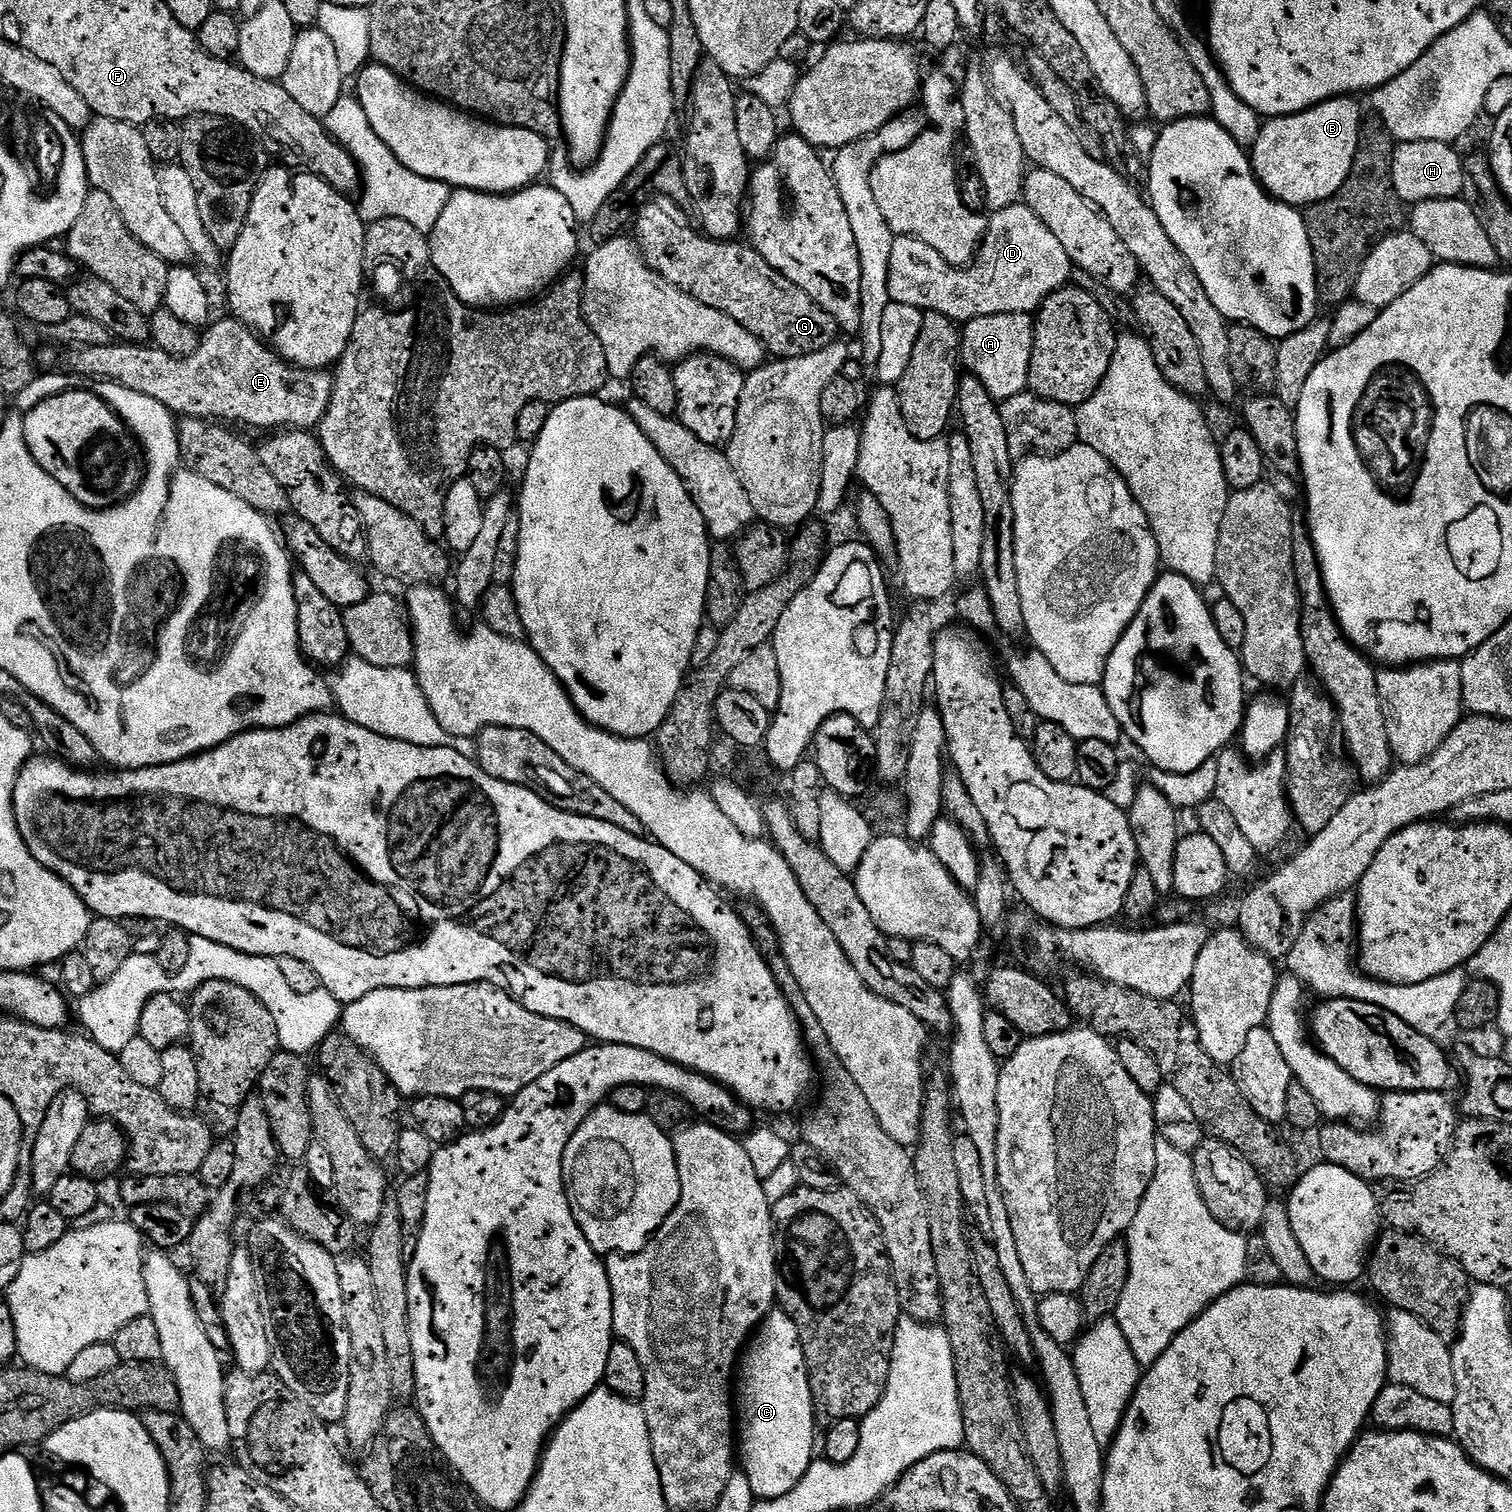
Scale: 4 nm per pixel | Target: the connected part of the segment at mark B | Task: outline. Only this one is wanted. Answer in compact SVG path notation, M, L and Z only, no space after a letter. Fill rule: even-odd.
M1335 96L1305 112L1271 117L1261 127L1258 142L1250 150L1250 159L1255 179L1260 181L1268 195L1281 200L1283 204L1289 204L1291 208L1304 210L1330 198L1340 189L1350 174L1354 154L1358 150L1362 115L1360 116L1360 104L1356 100L1359 99L1352 96Z

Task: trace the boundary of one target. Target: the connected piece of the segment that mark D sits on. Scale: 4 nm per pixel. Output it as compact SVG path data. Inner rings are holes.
M1021 202L992 212L988 216L988 229L980 243L980 251L975 260L965 268L955 268L934 246L926 246L926 242L918 242L913 236L897 236L894 250L890 250L890 298L893 304L902 306L918 306L930 312L946 314L946 318L957 322L967 322L974 318L986 318L990 314L1035 313L1040 303L1050 294L1069 283L1074 265L1072 259L1062 250L1062 242L1050 234L1050 230Z

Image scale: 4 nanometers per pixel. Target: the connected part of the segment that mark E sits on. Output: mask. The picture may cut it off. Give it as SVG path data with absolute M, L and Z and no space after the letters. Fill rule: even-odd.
M227 318L209 323L203 329L198 350L189 356L166 354L155 346L111 342L104 346L77 347L68 356L68 364L73 373L80 376L118 382L126 390L135 390L137 394L146 394L154 402L162 402L177 417L199 416L211 418L217 422L241 420L252 428L272 428L268 430L312 430L328 412L328 403L332 397L333 373L318 368L297 368L289 364L261 340L252 329L241 320Z

